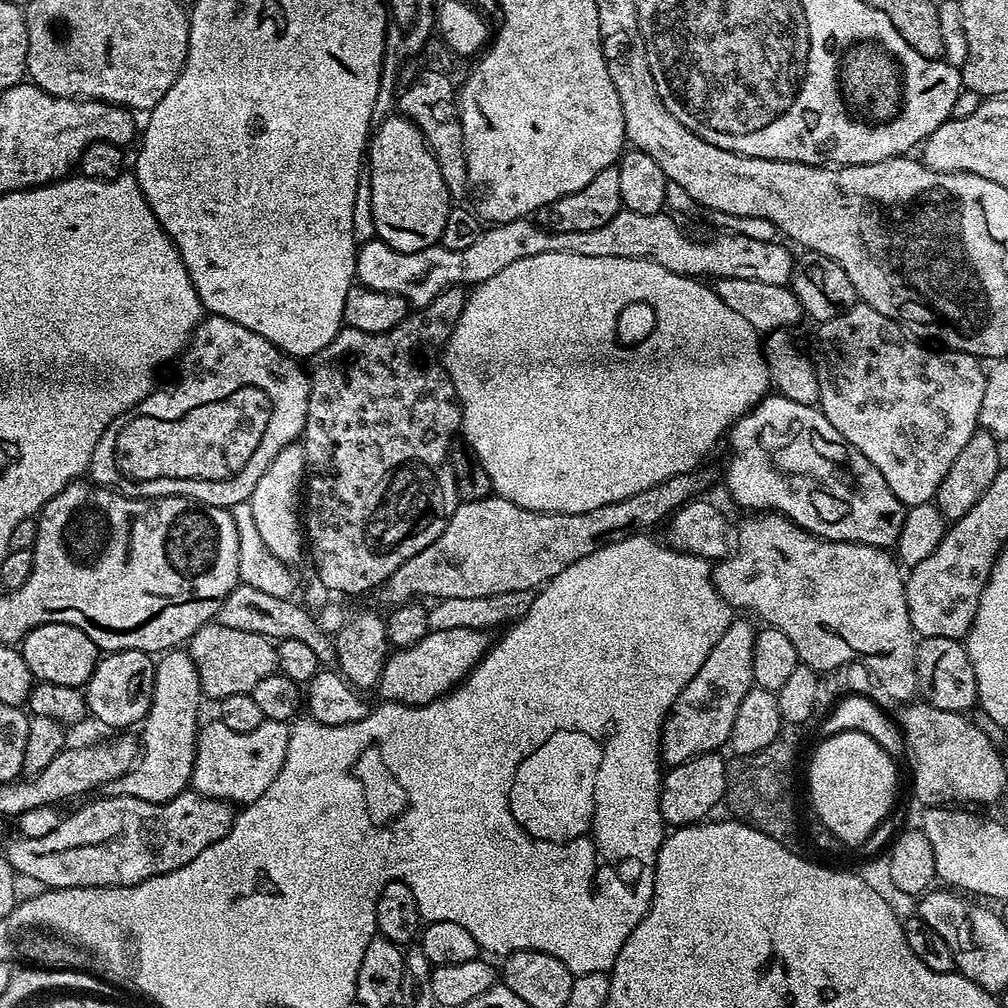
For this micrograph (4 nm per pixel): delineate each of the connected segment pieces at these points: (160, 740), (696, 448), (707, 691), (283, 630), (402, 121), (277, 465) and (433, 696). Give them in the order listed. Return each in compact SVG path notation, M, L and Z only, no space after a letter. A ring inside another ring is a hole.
M169 649L156 663L154 694L147 718L142 722L142 761L124 776L103 783L98 789L102 798L130 796L161 804L174 799L191 783L196 757L196 733L199 731L198 708L203 692L196 667L187 651ZM145 752L145 756L144 756ZM142 766L142 768L140 768Z
M547 252L546 254L534 254L526 258L518 258L518 262L510 262L494 278L486 278L486 282L475 285L467 293L464 309L450 334L450 338L444 343L442 349L442 367L454 382L456 397L460 400L460 427L463 439L476 457L486 466L486 474L490 474L492 491L497 496L506 498L526 510L535 512L557 512L558 514L586 514L586 510L598 510L598 506L610 506L610 502L622 502L622 498L630 498L630 494L642 494L642 490L650 490L650 486L658 486L670 478L674 478L683 472L691 472L697 467L696 463L715 446L721 443L722 437L731 429L737 420L742 419L751 408L756 407L770 392L770 377L768 373L768 363L765 360L765 349L762 347L761 333L746 322L746 318L741 318L739 314L734 314L726 302L718 298L713 287L706 285L699 279L682 274L674 274L674 270L666 270L666 266L658 266L658 262L653 260L639 260L638 258L590 258L586 254L562 254L561 252Z
M733 619L732 625L714 644L714 650L706 654L698 674L686 682L682 694L678 694L668 717L664 720L660 735L660 759L665 765L675 766L690 762L707 752L720 752L731 741L734 717L742 698L754 687L754 642L757 629L748 620Z
M239 583L222 602L218 623L231 626L234 630L246 630L246 634L262 634L273 642L306 642L306 646L314 650L321 662L335 661L336 646L333 637L322 631L319 619L303 603L295 604L294 601L292 598L274 598L274 594L266 594L263 590L254 590L254 586Z
M395 114L396 116L388 116L384 121L375 125L374 131L371 133L366 149L366 171L370 178L370 198L374 206L374 226L376 227L376 236L382 242L386 242L394 250L399 252L417 252L418 250L426 250L439 245L440 235L442 234L442 226L446 226L446 214L450 207L450 197L448 187L440 173L438 162L434 158L434 154L428 148L428 143L424 140L424 135L418 130L418 126L414 126L412 120L406 119L403 114Z
M303 443L288 444L274 458L266 474L258 478L258 486L254 486L254 494L250 501L254 526L258 526L258 534L262 534L265 548L270 550L270 554L285 562L298 559L300 551L303 553L306 548L306 536L302 531L302 489L305 484Z
M483 629L429 631L414 646L395 649L384 663L378 693L383 701L404 705L428 705L451 692L473 671L490 647L489 633Z

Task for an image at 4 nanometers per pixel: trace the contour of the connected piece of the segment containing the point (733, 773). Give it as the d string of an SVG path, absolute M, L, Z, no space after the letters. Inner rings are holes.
M796 726L781 727L778 738L774 738L774 742L766 746L766 750L745 756L733 755L728 760L727 811L735 819L744 821L762 834L774 838L774 842L785 846L795 845L796 835L800 832L796 825L796 755L800 752L800 732L801 729Z

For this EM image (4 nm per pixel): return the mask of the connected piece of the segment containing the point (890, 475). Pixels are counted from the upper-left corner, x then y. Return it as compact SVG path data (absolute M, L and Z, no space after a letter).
M863 302L823 321L817 328L820 329L816 332L814 363L820 391L818 407L830 426L878 466L878 474L886 478L886 486L894 490L894 498L906 506L935 501L938 486L942 486L954 458L958 458L966 442L978 431L982 398L986 394L985 365L965 352L925 346Z

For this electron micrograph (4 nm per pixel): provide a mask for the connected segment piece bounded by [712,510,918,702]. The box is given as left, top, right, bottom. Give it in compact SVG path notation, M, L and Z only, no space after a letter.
M760 510L755 514L748 514L740 524L740 529L734 532L734 551L725 556L712 569L712 584L718 590L718 594L733 609L745 608L748 612L757 612L764 619L763 623L769 628L782 630L790 642L794 642L794 650L800 655L801 664L807 664L818 674L825 674L831 668L840 668L843 664L861 664L864 668L869 668L876 675L878 683L884 687L884 692L888 696L893 696L899 702L908 702L917 695L916 686L916 646L918 637L912 630L910 614L908 613L908 599L904 593L906 583L905 577L900 576L901 565L894 559L891 551L875 548L869 544L859 544L849 540L823 540L812 532L807 532L805 528L799 526L788 516L782 516L775 510Z

